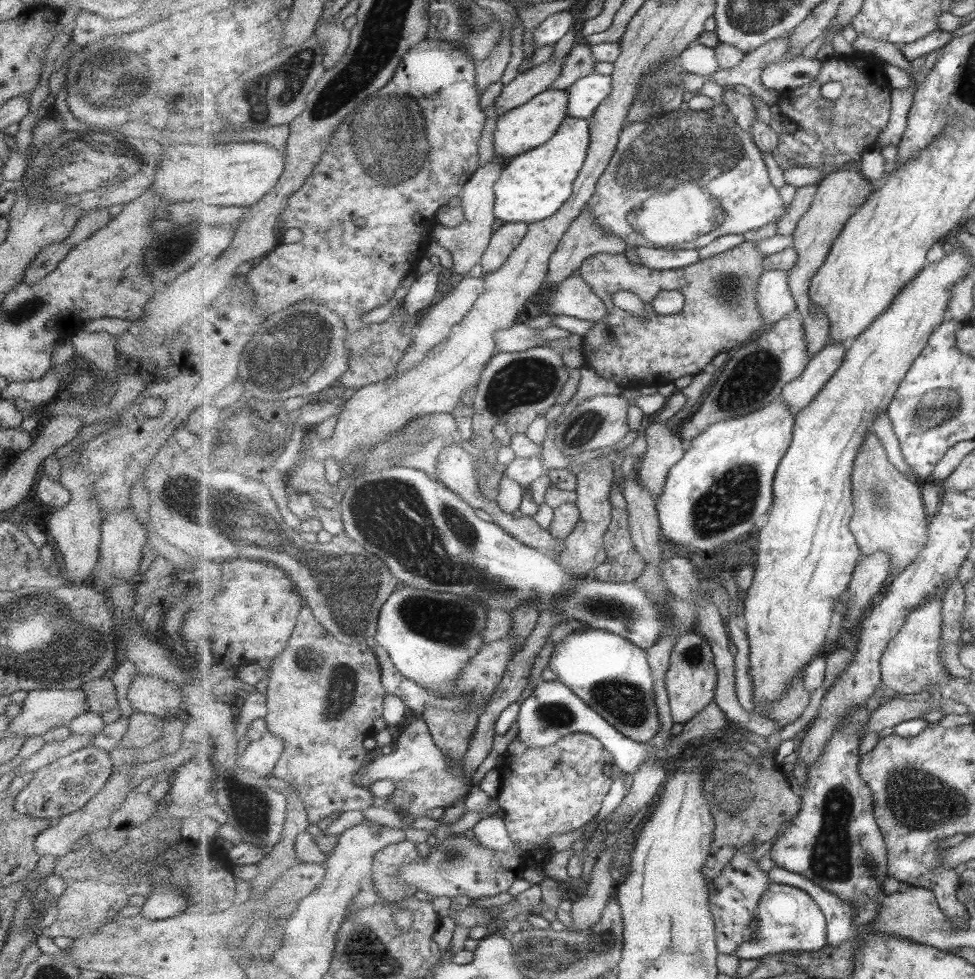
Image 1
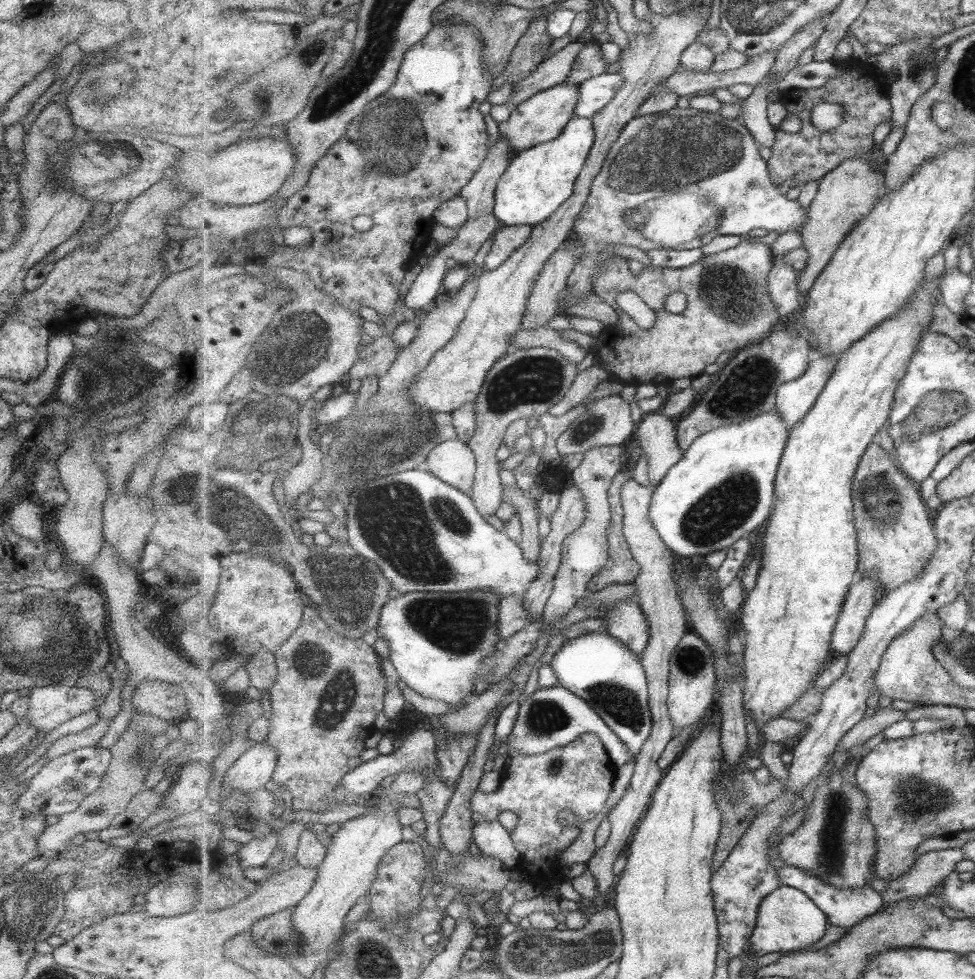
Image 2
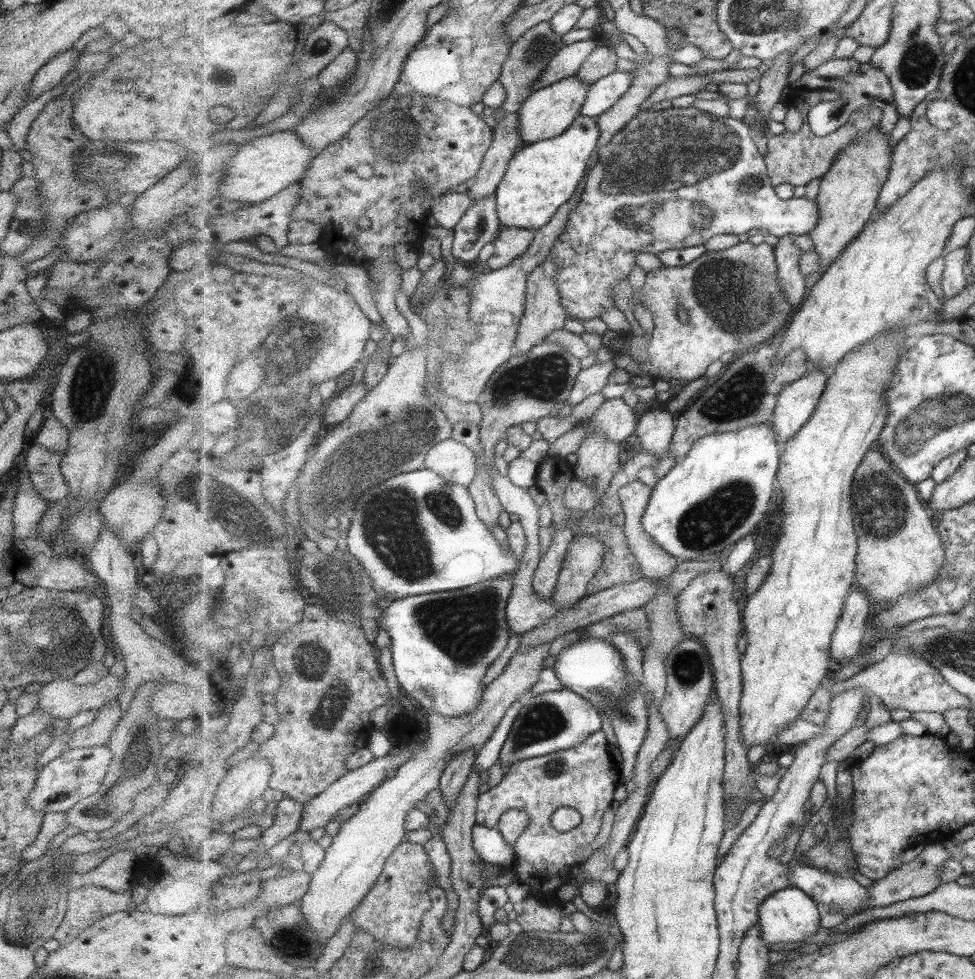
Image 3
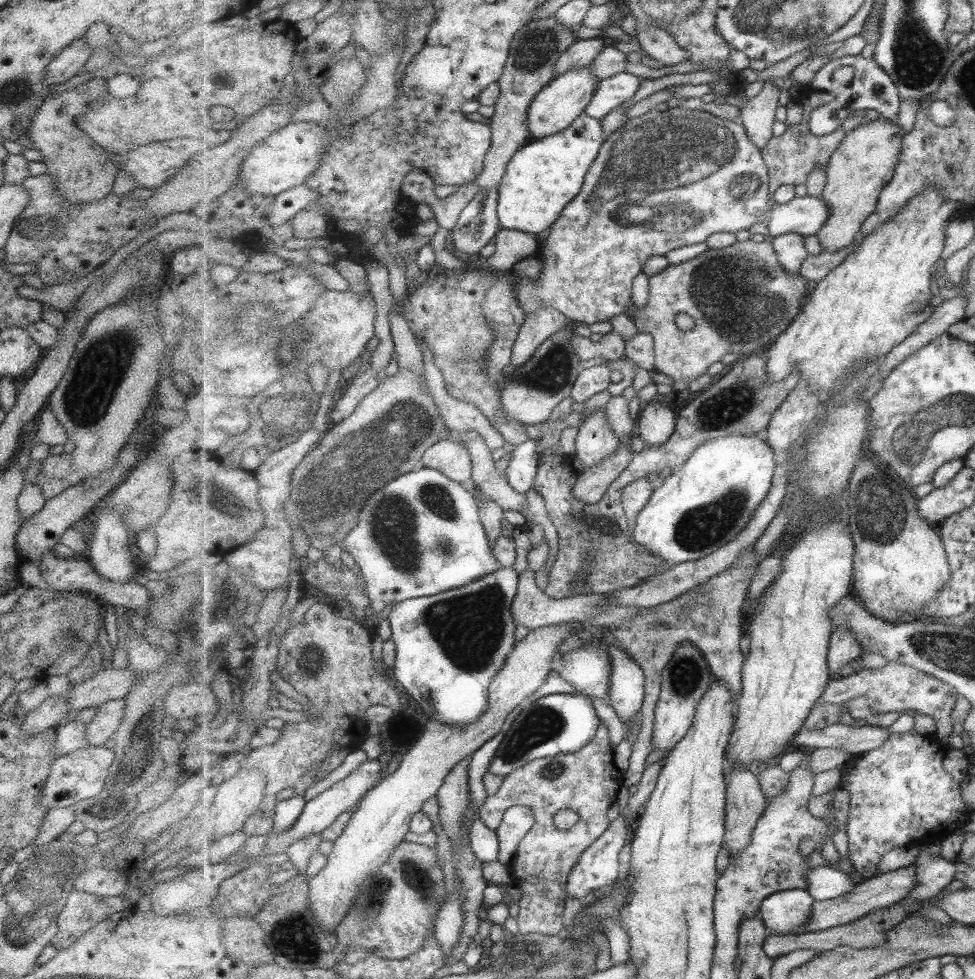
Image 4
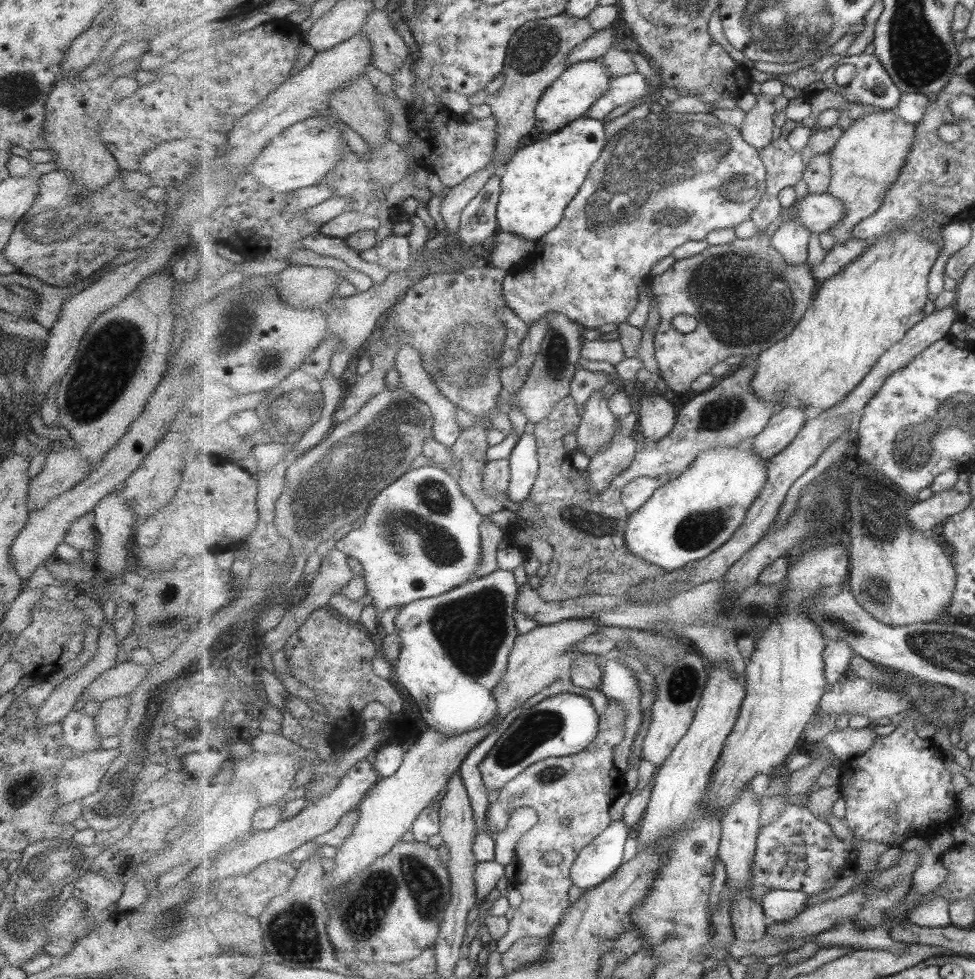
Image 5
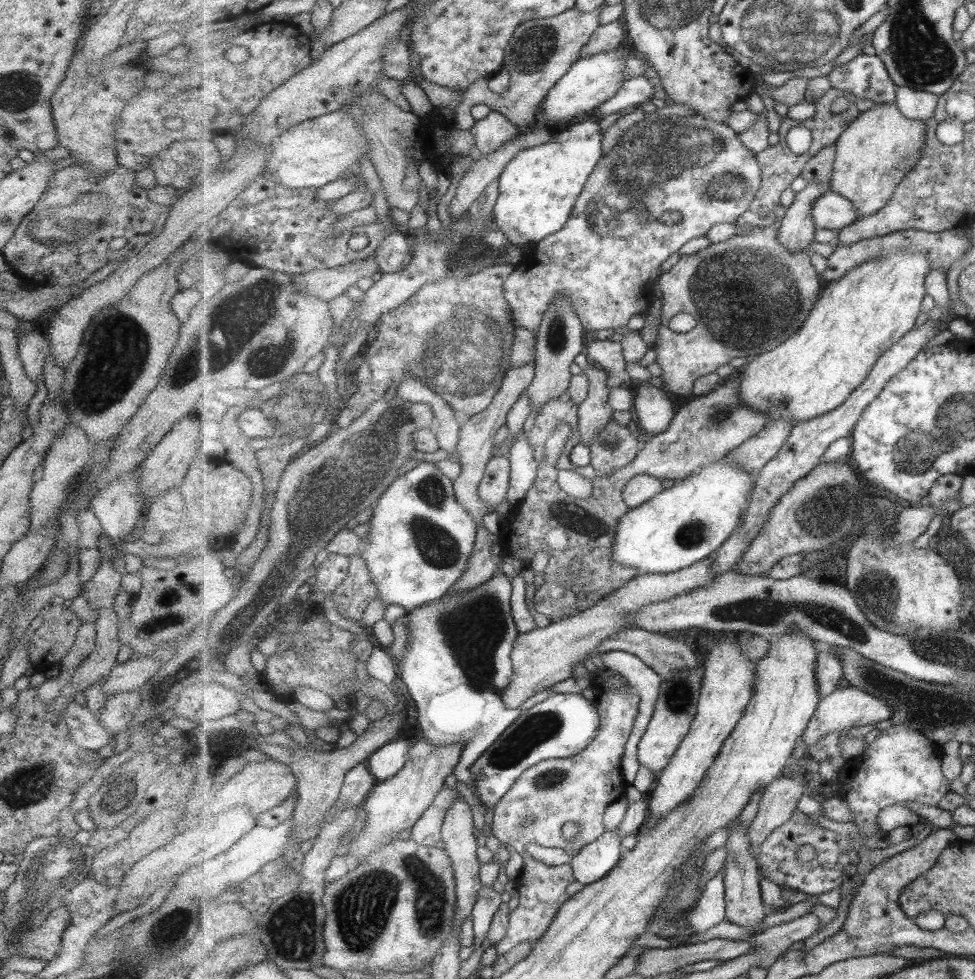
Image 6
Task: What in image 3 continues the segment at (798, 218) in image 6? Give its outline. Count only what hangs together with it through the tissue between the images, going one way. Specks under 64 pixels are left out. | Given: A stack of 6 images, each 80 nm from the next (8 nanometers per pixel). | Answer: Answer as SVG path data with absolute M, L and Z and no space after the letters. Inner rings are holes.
M791 235L779 239L780 241L775 246L779 282L788 303L797 310L809 294L808 277L802 273L801 268L804 251L795 244Z

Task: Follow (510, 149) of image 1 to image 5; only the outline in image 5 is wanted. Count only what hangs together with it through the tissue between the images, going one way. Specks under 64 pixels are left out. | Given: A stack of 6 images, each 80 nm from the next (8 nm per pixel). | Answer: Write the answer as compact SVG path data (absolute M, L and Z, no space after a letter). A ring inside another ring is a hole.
M603 58L581 61L569 66L559 77L559 80L547 89L545 95L537 104L535 128L538 135L544 137L552 135L575 122L575 120L586 116L593 109L595 103L611 91L612 82L614 82L614 76L606 67Z

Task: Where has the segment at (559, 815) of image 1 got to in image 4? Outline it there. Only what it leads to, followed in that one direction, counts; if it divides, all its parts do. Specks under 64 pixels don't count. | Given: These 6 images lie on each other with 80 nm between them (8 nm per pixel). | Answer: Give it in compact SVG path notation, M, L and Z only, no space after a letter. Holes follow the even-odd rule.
M603 724L598 729L598 736L595 737L585 748L582 748L577 752L571 752L569 754L562 754L553 757L547 757L546 759L534 760L529 764L525 764L523 768L513 771L511 774L504 778L503 783L499 787L497 793L490 796L488 801L479 810L479 814L481 814L481 816L484 818L486 825L493 830L497 830L501 826L501 823L504 819L504 814L507 812L507 809L511 808L512 806L528 806L529 808L532 808L533 812L535 813L537 823L535 826L533 826L531 832L529 832L529 834L521 841L521 844L518 848L518 854L516 855L515 860L511 863L512 874L515 878L514 884L522 890L522 897L519 900L520 909L517 917L515 918L518 924L518 932L514 933L513 935L518 933L525 936L527 934L537 933L546 934L547 936L555 936L564 933L565 922L563 922L563 912L565 912L565 900L567 900L568 896L567 885L569 876L571 875L573 868L577 866L577 861L579 858L581 858L583 852L585 852L585 850L587 850L587 848L589 848L589 846L591 846L607 830L607 828L609 828L609 808L615 804L615 800L617 800L617 796L619 796L619 792L621 792L621 788L623 788L623 786L624 773L622 773L615 764L614 749L613 744L611 744L611 732L609 732L609 728ZM566 808L573 809L575 812L577 812L577 814L580 816L580 819L579 822L573 826L573 828L562 831L560 828L555 826L554 818L559 810L565 810Z

